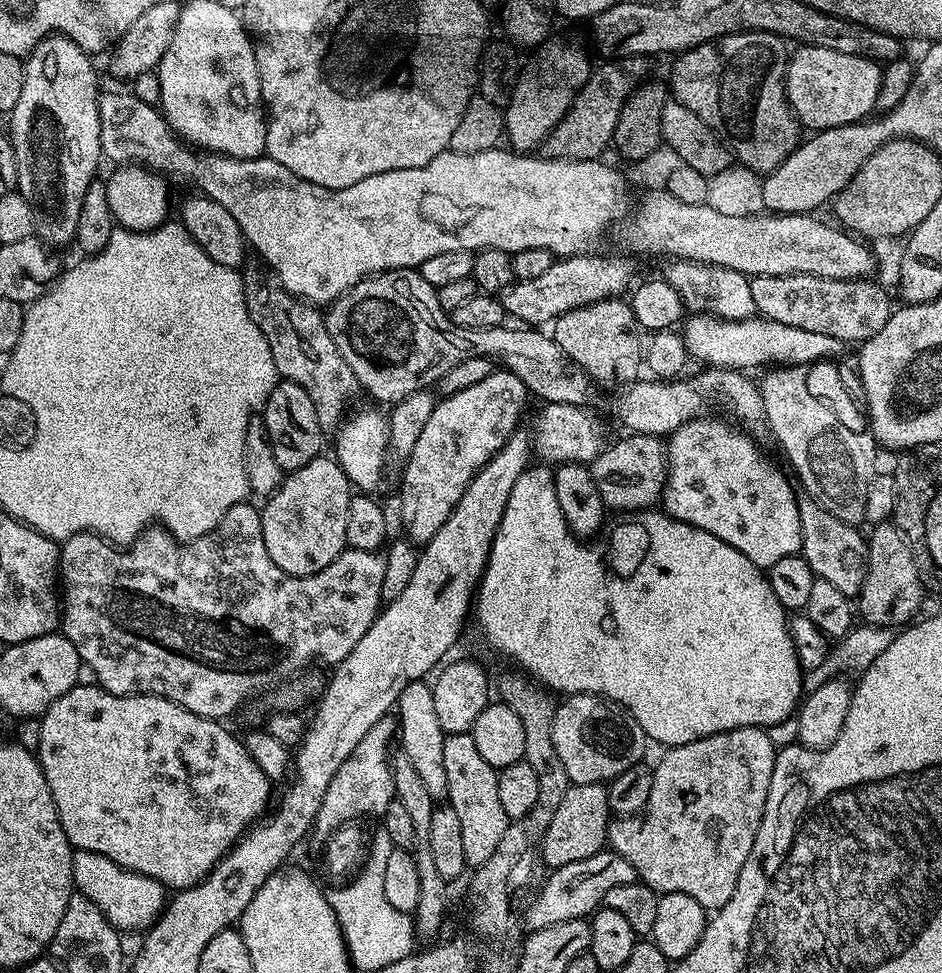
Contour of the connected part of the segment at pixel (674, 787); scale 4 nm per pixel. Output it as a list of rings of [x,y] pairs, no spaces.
[[[735,728],[729,732],[719,732],[689,744],[678,744],[667,749],[668,752],[657,764],[654,764],[650,798],[643,812],[634,816],[622,816],[613,819],[608,826],[608,844],[611,851],[617,852],[630,866],[634,866],[641,884],[650,886],[658,894],[665,892],[681,892],[690,894],[694,902],[698,902],[706,910],[719,910],[730,902],[730,894],[734,894],[734,886],[738,886],[738,878],[742,874],[742,866],[746,866],[746,858],[750,858],[750,850],[754,846],[754,838],[758,834],[758,826],[762,822],[762,814],[766,810],[766,798],[770,794],[770,778],[774,774],[774,762],[778,745],[770,742],[767,731],[763,728]]]

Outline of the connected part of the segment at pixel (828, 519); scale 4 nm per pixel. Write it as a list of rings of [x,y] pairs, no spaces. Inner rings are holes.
[[[806,494],[797,495],[798,514],[802,526],[802,553],[817,580],[831,582],[842,594],[850,598],[859,597],[862,582],[868,569],[868,545],[865,533],[859,527],[834,518],[814,498]]]

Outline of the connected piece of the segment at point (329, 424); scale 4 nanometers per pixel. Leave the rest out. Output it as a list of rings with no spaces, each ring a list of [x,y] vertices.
[[[245,267],[242,272],[246,310],[250,310],[254,326],[258,326],[266,342],[270,342],[277,377],[302,386],[302,390],[310,394],[310,402],[314,402],[321,433],[335,433],[346,419],[348,399],[358,392],[354,370],[350,370],[346,358],[338,354],[338,346],[334,346],[334,338],[330,338],[321,309],[287,292],[275,272],[260,267]]]

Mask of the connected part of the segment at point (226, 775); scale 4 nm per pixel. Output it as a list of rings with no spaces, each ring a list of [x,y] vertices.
[[[99,686],[72,688],[62,698],[58,698],[39,717],[41,724],[41,742],[38,749],[40,769],[44,771],[46,782],[50,786],[50,794],[54,798],[54,806],[58,810],[58,818],[62,822],[62,830],[66,834],[73,849],[81,852],[102,854],[118,866],[128,868],[143,876],[149,876],[164,885],[168,890],[179,890],[194,886],[199,880],[212,873],[212,867],[233,848],[240,837],[257,823],[269,811],[268,799],[272,796],[273,781],[268,779],[250,758],[243,739],[239,735],[227,732],[219,720],[208,720],[205,716],[194,714],[164,696],[115,696]]]

